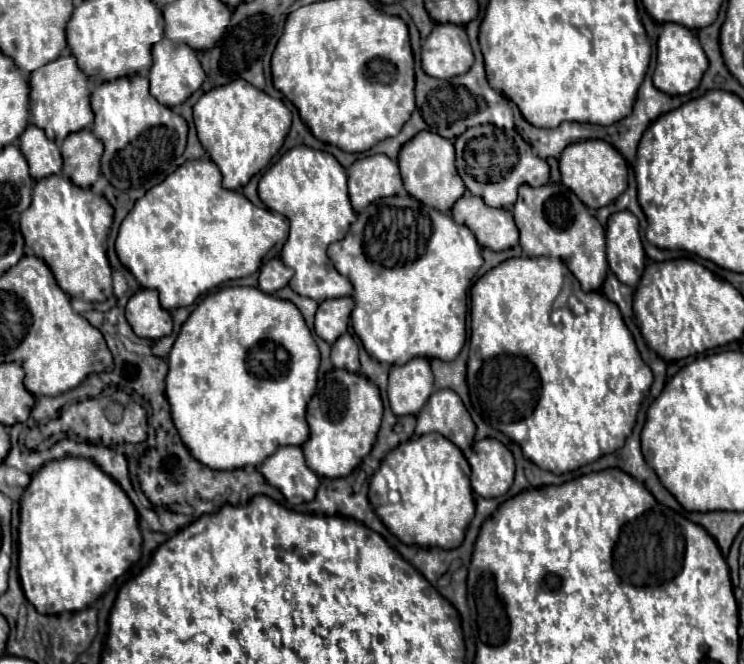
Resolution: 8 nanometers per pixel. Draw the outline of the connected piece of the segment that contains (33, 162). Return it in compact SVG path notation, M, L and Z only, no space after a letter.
M28 126L22 136L18 138L20 150L28 160L30 176L36 180L50 174L60 174L62 170L62 156L60 148L46 138L46 134L38 126Z

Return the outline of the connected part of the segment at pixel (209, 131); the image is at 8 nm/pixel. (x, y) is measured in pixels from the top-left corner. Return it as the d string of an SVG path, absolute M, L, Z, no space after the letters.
M232 80L224 86L212 88L194 104L198 140L218 164L224 176L222 186L228 190L242 188L256 172L270 164L290 130L290 122L292 114L282 100L268 96L246 80Z

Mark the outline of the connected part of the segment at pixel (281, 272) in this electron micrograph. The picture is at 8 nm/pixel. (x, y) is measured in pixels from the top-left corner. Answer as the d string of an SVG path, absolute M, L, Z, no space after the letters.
M272 258L272 260L264 262L262 268L260 268L260 278L258 278L260 286L258 286L258 288L260 288L262 292L274 294L276 290L280 290L280 288L284 288L284 286L288 284L290 276L292 276L290 268L286 268L286 266L280 262L280 258Z

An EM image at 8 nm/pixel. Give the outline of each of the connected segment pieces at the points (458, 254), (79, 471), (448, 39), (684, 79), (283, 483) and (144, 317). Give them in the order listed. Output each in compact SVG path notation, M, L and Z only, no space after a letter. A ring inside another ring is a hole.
M390 196L390 198L382 198L382 200L376 200L372 202L368 208L364 208L356 222L350 226L348 234L344 236L344 240L340 242L334 242L330 244L328 248L328 256L330 260L334 262L334 266L338 268L338 272L346 274L354 286L354 310L352 310L352 326L354 326L354 332L358 334L358 338L362 340L366 352L376 358L378 362L382 364L406 364L406 360L412 360L414 356L426 356L426 358L440 358L440 360L454 360L458 356L458 352L462 350L464 342L466 342L466 312L468 312L468 288L472 284L472 278L476 276L478 268L482 266L482 248L480 244L474 240L474 234L454 222L454 218L450 214L444 214L436 208L430 208L430 206L424 206L422 202L418 202L416 198L412 196Z
M68 456L52 460L32 474L32 482L20 500L18 574L28 602L40 614L76 612L98 600L114 584L114 580L140 558L140 544L142 536L134 504L106 472L90 460ZM86 506L88 514L82 514Z
M436 24L422 44L422 68L428 76L450 78L466 72L474 62L464 26Z
M668 22L662 26L660 38L658 38L658 54L656 54L656 70L654 70L654 86L666 94L688 94L698 84L702 74L708 68L708 58L694 34L684 28L682 24Z
M284 446L276 454L268 456L260 466L262 476L268 484L278 488L290 504L310 502L316 496L320 478L312 472L306 462L300 446Z
M140 288L126 304L126 320L142 338L158 340L172 332L172 316L158 302L158 292Z

